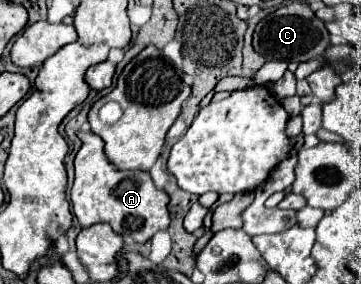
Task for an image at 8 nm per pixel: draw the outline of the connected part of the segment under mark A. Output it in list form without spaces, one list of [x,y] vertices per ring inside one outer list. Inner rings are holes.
[[[77,132],[83,142],[81,150],[75,156],[75,182],[71,190],[71,206],[75,218],[83,228],[109,222],[113,230],[121,236],[131,236],[135,242],[147,242],[159,230],[167,230],[169,226],[169,196],[165,190],[159,190],[149,172],[145,170],[117,170],[115,164],[109,162],[103,140],[93,132]]]

